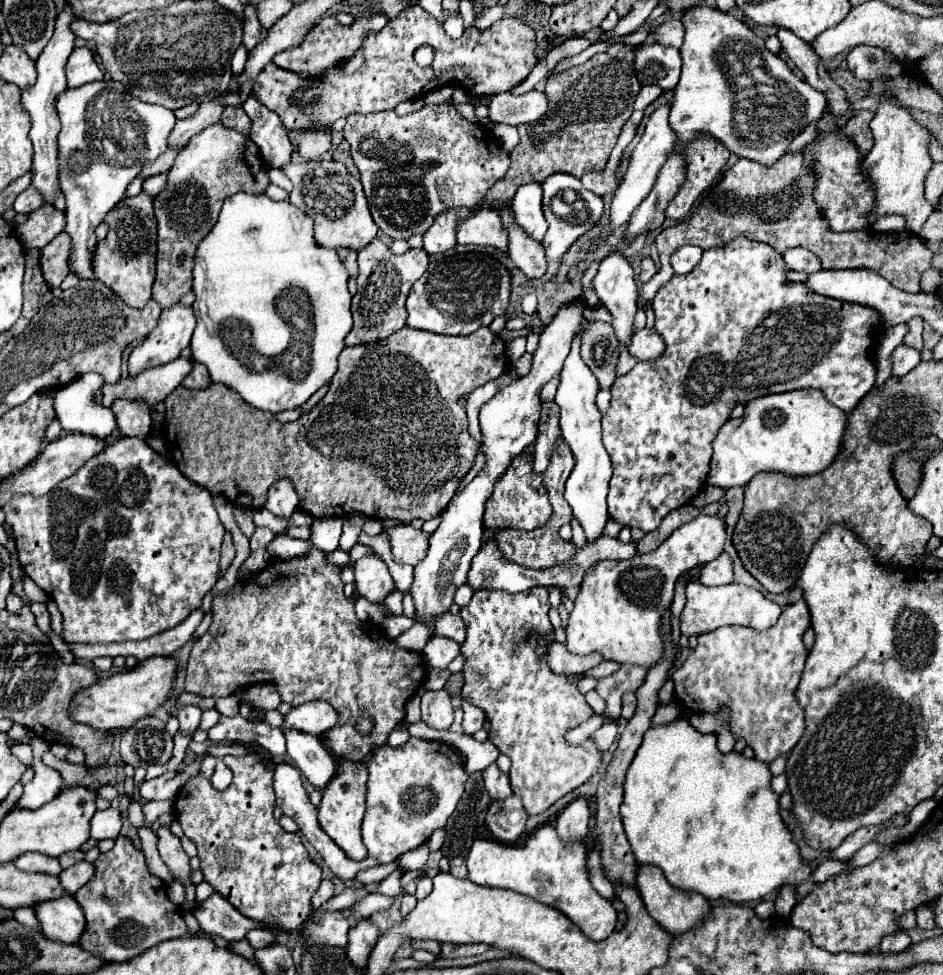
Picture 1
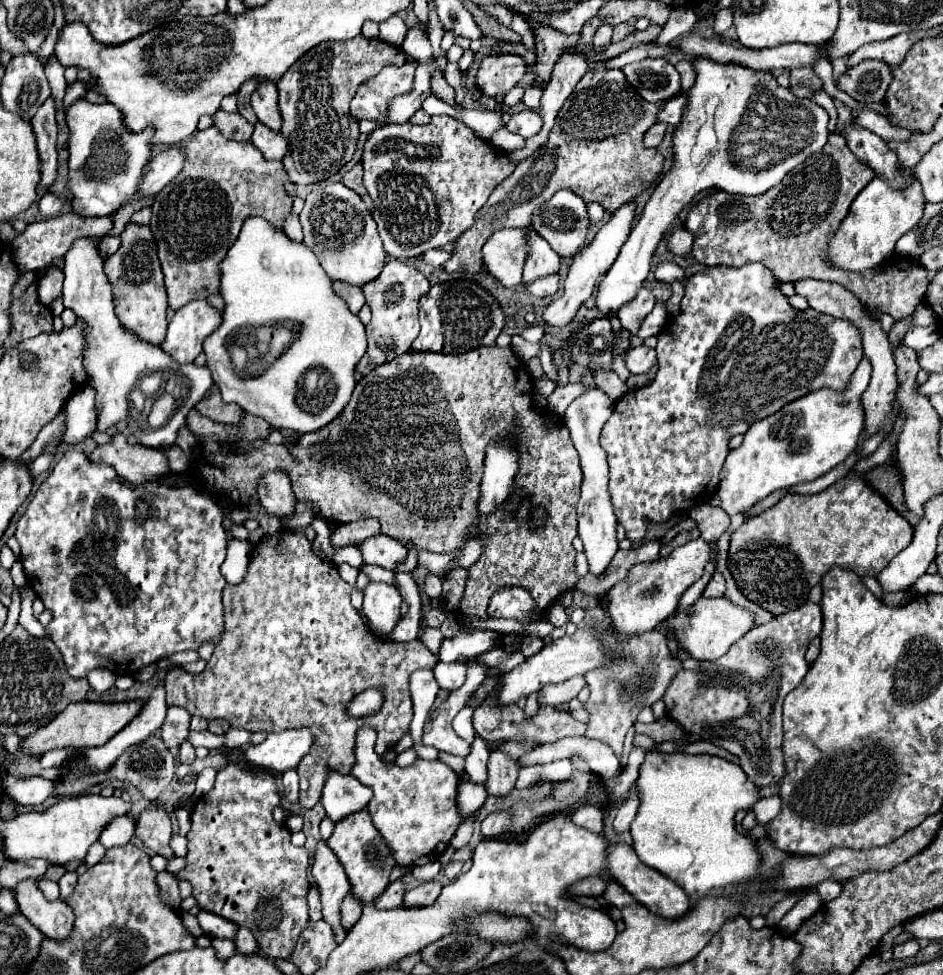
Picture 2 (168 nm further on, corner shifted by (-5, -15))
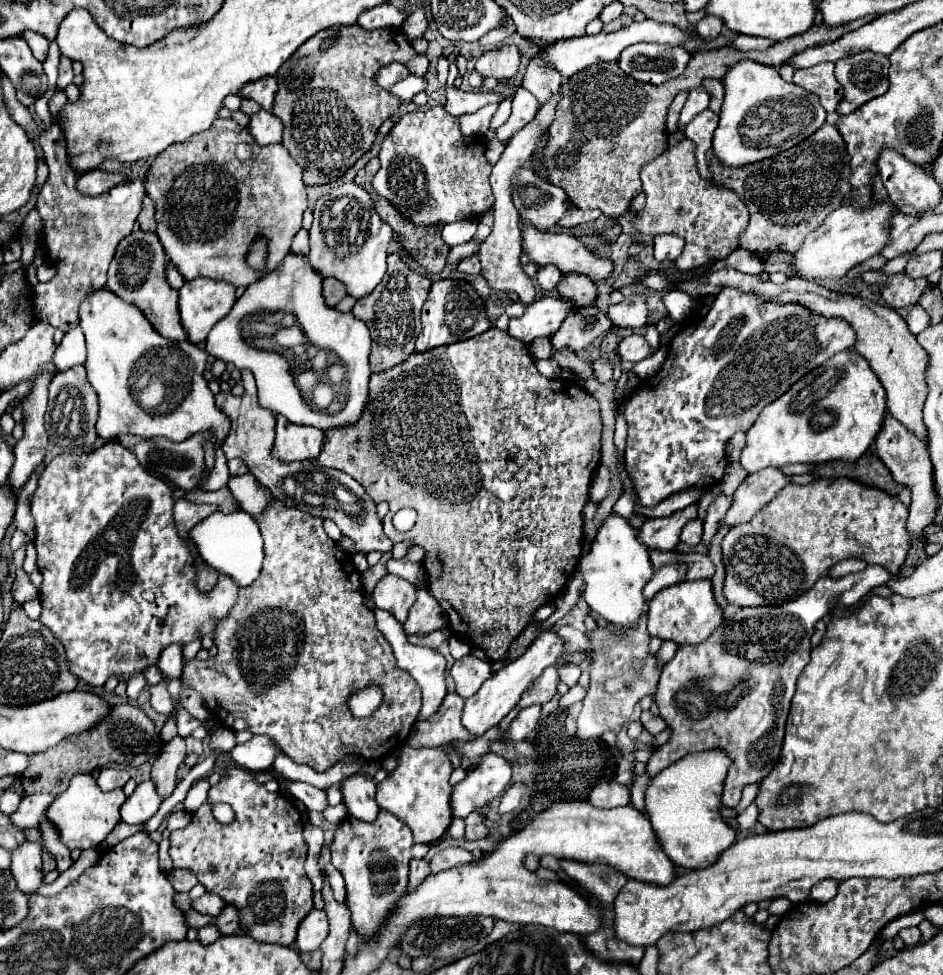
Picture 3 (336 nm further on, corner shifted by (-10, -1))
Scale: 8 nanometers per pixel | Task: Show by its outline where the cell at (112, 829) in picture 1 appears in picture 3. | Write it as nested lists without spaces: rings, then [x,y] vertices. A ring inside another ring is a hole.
[[[144,781],[136,787],[136,791],[126,797],[122,809],[120,809],[120,815],[122,815],[122,821],[124,823],[146,823],[160,807],[162,799],[158,797],[156,789],[154,789],[154,783],[152,781]]]

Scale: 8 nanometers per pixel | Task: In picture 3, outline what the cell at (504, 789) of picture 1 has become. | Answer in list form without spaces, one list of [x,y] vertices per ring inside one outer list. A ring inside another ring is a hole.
[[[532,705],[526,707],[518,713],[518,717],[510,723],[508,731],[504,733],[504,741],[506,743],[516,743],[516,741],[524,741],[528,737],[528,733],[534,731],[536,723],[540,717],[540,705]]]

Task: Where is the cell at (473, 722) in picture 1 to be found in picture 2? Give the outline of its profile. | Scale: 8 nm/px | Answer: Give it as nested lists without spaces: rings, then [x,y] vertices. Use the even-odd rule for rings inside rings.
[[[475,737],[471,745],[471,753],[465,757],[465,773],[471,783],[485,785],[487,779],[487,759],[489,759],[489,747],[481,737]]]

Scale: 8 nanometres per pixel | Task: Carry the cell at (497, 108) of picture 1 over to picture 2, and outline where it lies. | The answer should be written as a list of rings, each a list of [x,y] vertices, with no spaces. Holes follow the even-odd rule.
[[[531,109],[519,111],[519,113],[511,115],[511,121],[509,121],[507,129],[511,133],[521,135],[523,139],[529,139],[529,137],[537,135],[537,131],[541,129],[541,117],[539,117],[537,111],[531,111]]]

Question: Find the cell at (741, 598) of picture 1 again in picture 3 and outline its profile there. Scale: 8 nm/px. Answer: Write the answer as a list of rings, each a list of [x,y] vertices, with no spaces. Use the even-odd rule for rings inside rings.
[[[684,581],[682,585],[672,585],[670,589],[656,593],[648,609],[648,633],[652,637],[676,641],[676,643],[702,643],[706,641],[718,625],[724,621],[724,611],[714,599],[712,581]]]

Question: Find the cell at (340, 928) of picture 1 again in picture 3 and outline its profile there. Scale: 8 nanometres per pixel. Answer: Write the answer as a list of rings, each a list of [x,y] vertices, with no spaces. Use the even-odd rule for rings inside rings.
[[[312,909],[302,923],[298,925],[298,937],[296,937],[296,947],[298,951],[312,953],[320,947],[320,943],[328,937],[328,917],[324,911]]]

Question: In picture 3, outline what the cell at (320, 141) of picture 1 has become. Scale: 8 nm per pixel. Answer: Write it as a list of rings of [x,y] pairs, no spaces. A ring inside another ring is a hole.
[[[334,25],[322,33],[316,33],[306,45],[302,45],[302,49],[294,53],[294,57],[290,57],[290,61],[286,61],[286,65],[282,65],[282,69],[278,69],[278,93],[272,113],[284,123],[282,145],[290,151],[298,165],[302,165],[306,185],[322,185],[342,177],[346,169],[372,147],[378,127],[400,105],[400,101],[388,93],[388,89],[378,89],[372,79],[380,67],[394,61],[404,63],[412,75],[424,75],[428,67],[426,55],[418,55],[412,49],[402,29],[366,31],[360,25]]]

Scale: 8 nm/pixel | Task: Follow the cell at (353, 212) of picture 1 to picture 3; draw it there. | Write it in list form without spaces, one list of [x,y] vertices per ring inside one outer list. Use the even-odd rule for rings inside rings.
[[[334,183],[332,189],[316,201],[308,257],[322,277],[340,279],[346,285],[348,295],[360,299],[382,281],[386,273],[388,247],[396,243],[392,241],[396,235],[398,233],[378,217],[374,201],[364,187],[356,183]]]

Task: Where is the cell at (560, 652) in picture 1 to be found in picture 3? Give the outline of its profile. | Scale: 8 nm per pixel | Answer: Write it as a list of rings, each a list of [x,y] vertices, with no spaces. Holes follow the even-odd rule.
[[[550,667],[542,673],[542,677],[538,677],[538,681],[534,681],[530,685],[530,689],[526,689],[526,693],[520,699],[520,707],[530,707],[530,705],[544,705],[548,703],[556,693],[558,693],[558,683],[560,683],[560,675],[556,667]]]

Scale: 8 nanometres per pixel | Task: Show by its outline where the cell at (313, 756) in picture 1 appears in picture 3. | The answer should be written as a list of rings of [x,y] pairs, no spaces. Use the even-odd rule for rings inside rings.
[[[354,775],[340,783],[342,791],[342,803],[348,811],[348,815],[362,819],[362,821],[374,821],[380,807],[376,805],[376,783],[370,775]]]

